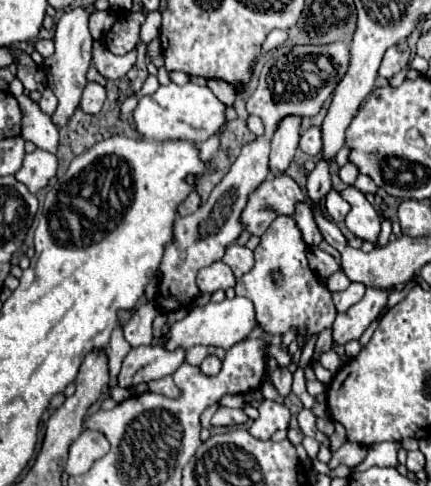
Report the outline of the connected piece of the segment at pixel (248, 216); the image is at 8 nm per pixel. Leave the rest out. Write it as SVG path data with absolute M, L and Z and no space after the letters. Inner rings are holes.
M273 175L249 195L249 203L241 213L241 223L249 235L259 237L279 215L293 215L295 203L303 199L305 195L289 175Z

